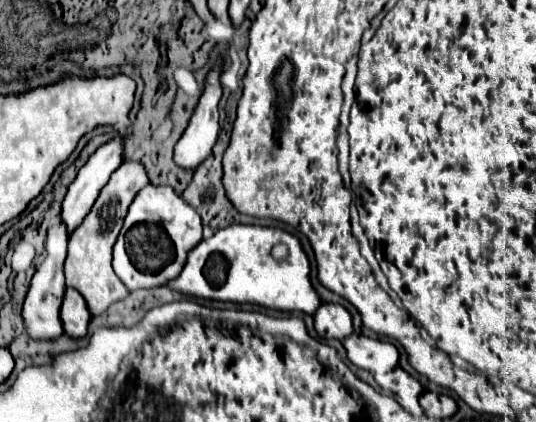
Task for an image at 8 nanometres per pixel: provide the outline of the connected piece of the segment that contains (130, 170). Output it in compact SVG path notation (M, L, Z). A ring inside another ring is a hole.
M124 161L112 173L110 181L100 191L96 203L92 205L90 213L84 217L82 225L78 225L78 229L74 229L70 235L68 257L64 263L66 285L78 289L84 295L92 315L100 315L112 303L116 303L128 295L128 289L116 277L116 273L112 269L112 247L114 247L114 241L122 229L122 221L126 217L130 203L134 201L136 193L146 185L150 185L150 179L146 175L144 165L138 161ZM142 179L144 179L144 183L142 183Z

